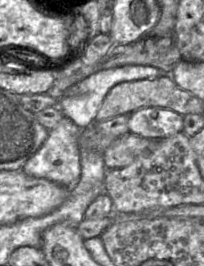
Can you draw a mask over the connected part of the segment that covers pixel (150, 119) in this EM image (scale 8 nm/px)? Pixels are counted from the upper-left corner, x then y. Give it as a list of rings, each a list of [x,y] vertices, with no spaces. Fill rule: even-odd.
[[[141,108],[129,114],[128,130],[144,138],[167,138],[182,132],[183,115],[165,108]]]

